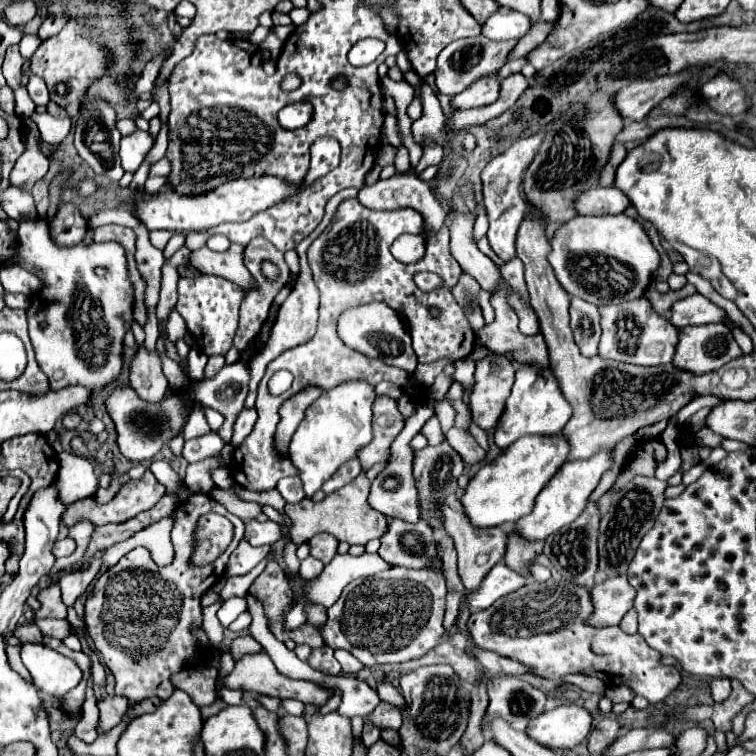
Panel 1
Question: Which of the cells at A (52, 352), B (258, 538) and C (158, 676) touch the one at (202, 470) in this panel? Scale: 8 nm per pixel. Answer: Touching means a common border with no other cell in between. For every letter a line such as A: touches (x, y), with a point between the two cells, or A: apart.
A: apart
B: apart
C: touches (198, 493)

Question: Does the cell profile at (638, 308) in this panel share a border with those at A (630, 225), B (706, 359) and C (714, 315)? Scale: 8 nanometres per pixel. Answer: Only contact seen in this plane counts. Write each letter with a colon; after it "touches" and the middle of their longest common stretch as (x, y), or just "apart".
A: touches (621, 301)
B: touches (675, 345)
C: touches (671, 323)

